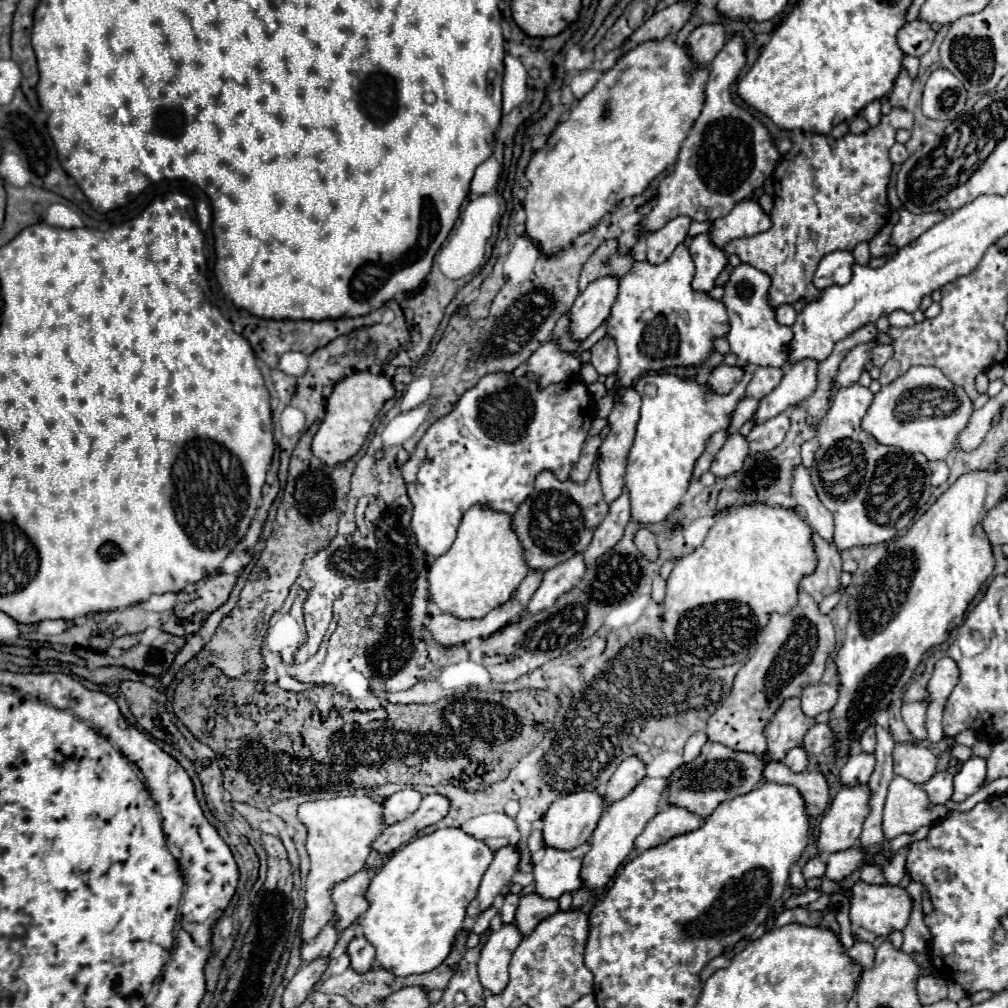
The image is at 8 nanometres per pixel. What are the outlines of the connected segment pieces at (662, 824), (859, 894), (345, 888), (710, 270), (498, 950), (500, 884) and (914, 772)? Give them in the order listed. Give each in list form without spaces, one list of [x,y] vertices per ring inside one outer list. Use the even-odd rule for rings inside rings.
[[[668,806],[660,810],[644,828],[644,832],[636,838],[638,850],[648,850],[674,836],[682,836],[686,832],[694,832],[704,824],[706,818],[694,816],[694,812],[686,812],[686,808]]]
[[[856,882],[852,886],[852,898],[850,898],[850,920],[852,920],[852,934],[858,940],[864,942],[874,942],[878,936],[888,936],[896,930],[904,930],[910,914],[914,900],[910,894],[900,888],[900,886],[870,886],[866,882]]]
[[[382,856],[378,864],[374,864],[372,868],[362,868],[354,876],[346,878],[342,884],[334,886],[332,898],[336,902],[336,916],[340,916],[338,930],[344,930],[356,918],[360,918],[362,912],[366,912],[366,908],[370,906],[366,904],[366,888],[370,886],[374,872],[378,872],[378,868],[382,868],[382,864],[386,864],[388,858],[390,856]]]
[[[704,232],[692,240],[690,254],[696,264],[696,276],[692,280],[692,288],[710,292],[728,264],[726,252],[722,248],[714,248],[714,244],[710,244],[710,232]]]
[[[514,924],[502,926],[502,930],[492,932],[488,942],[482,948],[482,956],[478,962],[478,976],[482,986],[490,994],[498,994],[508,984],[508,962],[512,960],[512,952],[522,942],[522,934]]]
[[[516,844],[504,846],[496,852],[494,862],[490,864],[488,872],[482,878],[478,896],[468,906],[468,916],[478,916],[496,902],[502,890],[510,886],[514,874],[518,872],[518,864],[520,864],[520,850]]]
[[[896,744],[894,772],[914,784],[924,784],[936,772],[936,756],[920,744]]]

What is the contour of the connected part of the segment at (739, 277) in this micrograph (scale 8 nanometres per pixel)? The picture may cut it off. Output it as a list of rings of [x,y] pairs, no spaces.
[[[740,264],[738,268],[734,268],[730,280],[726,282],[726,292],[722,298],[730,318],[730,332],[726,340],[730,342],[730,350],[740,360],[746,360],[748,364],[754,366],[774,366],[784,370],[792,366],[790,356],[786,356],[786,344],[790,344],[792,332],[788,326],[780,326],[776,322],[774,310],[766,300],[768,288],[770,288],[770,278],[764,272],[748,264]]]

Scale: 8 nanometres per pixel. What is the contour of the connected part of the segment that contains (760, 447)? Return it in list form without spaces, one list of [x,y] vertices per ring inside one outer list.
[[[782,412],[762,424],[756,424],[754,430],[746,436],[752,452],[770,452],[782,444],[786,432],[790,430],[790,418]]]

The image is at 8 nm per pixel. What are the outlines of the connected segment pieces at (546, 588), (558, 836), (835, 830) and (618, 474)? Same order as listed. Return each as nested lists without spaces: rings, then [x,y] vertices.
[[[582,552],[578,556],[572,556],[570,560],[566,560],[566,564],[558,564],[558,568],[550,568],[550,572],[544,574],[540,588],[532,596],[532,600],[528,604],[528,612],[534,614],[534,612],[540,612],[540,610],[552,606],[558,600],[558,596],[562,596],[564,592],[568,592],[570,588],[574,588],[578,584],[578,580],[584,576],[584,572],[586,572],[586,564],[584,564]]]
[[[578,790],[578,792],[562,796],[544,814],[544,830],[542,832],[544,832],[546,846],[558,848],[558,850],[570,850],[570,848],[576,848],[576,846],[588,842],[606,806],[608,806],[606,798],[598,790],[594,790],[594,792]]]
[[[868,784],[844,786],[836,794],[822,816],[818,838],[820,852],[840,852],[858,842],[862,824],[870,814],[870,796],[872,792]]]
[[[626,388],[626,392],[622,394],[622,404],[614,404],[614,410],[608,416],[608,426],[610,432],[608,436],[602,440],[600,448],[598,448],[598,462],[596,462],[596,470],[598,470],[598,478],[602,484],[602,492],[604,492],[604,500],[610,506],[624,490],[624,472],[626,472],[626,456],[634,444],[634,432],[636,432],[636,424],[638,424],[638,408],[640,408],[640,396],[638,392],[634,392],[634,388]]]

